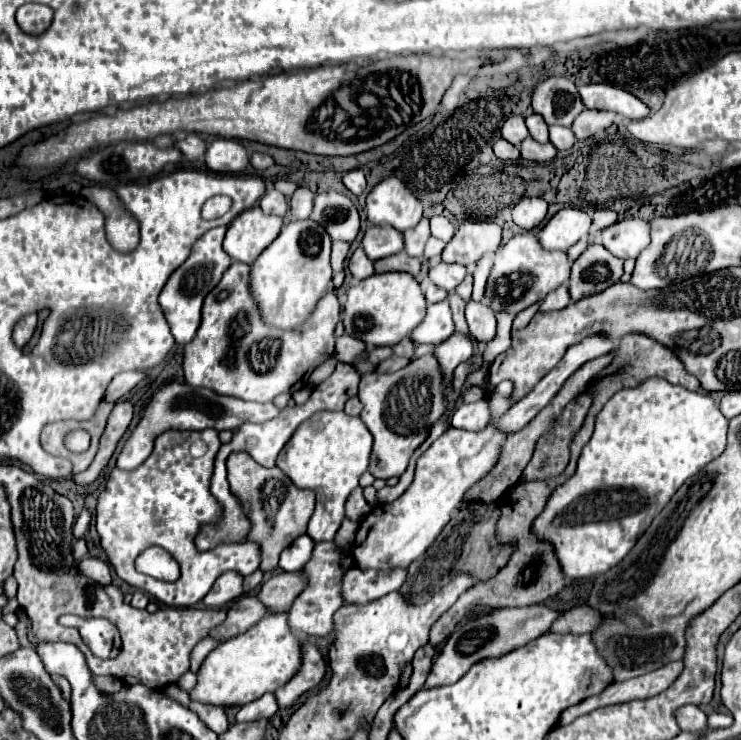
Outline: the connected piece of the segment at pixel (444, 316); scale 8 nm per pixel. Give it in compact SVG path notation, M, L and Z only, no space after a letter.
M442 300L428 306L428 314L424 322L418 328L414 328L410 338L416 346L420 344L438 346L452 334L454 334L454 324L452 324L452 314L450 314L450 304Z

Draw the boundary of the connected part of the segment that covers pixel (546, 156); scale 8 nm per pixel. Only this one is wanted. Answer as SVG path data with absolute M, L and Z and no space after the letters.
M526 138L522 144L520 144L520 154L524 160L532 160L532 162L548 162L556 156L556 150L554 146L550 146L550 142L546 144L540 144L540 142L534 142L534 138Z

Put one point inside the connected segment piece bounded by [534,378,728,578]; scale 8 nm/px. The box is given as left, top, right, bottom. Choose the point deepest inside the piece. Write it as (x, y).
(649, 440)

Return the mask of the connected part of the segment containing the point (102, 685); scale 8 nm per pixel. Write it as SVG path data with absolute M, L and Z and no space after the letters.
M96 676L94 684L98 686L98 690L102 690L106 694L108 692L116 692L116 690L122 688L122 682L118 678L112 678L112 676Z

